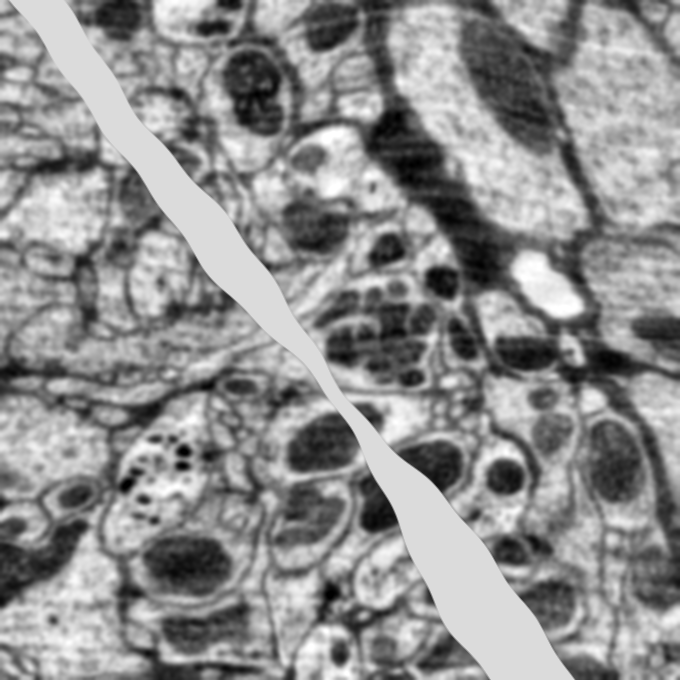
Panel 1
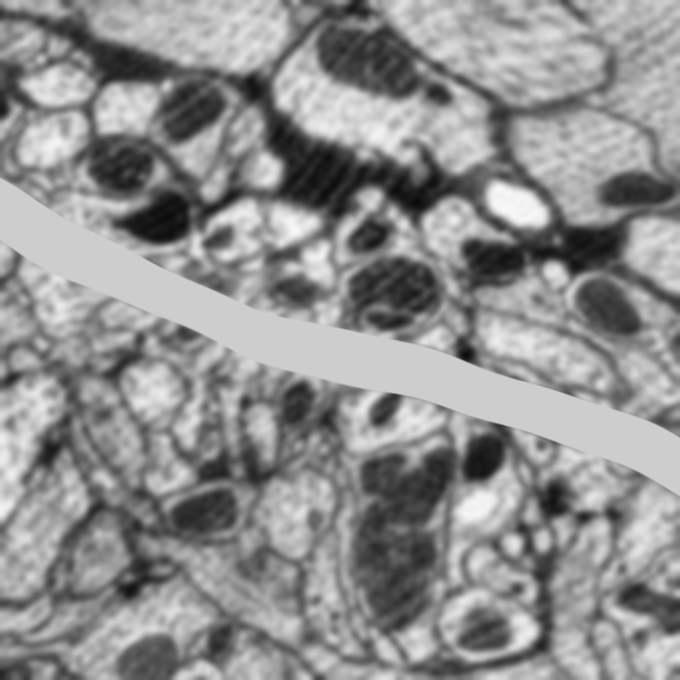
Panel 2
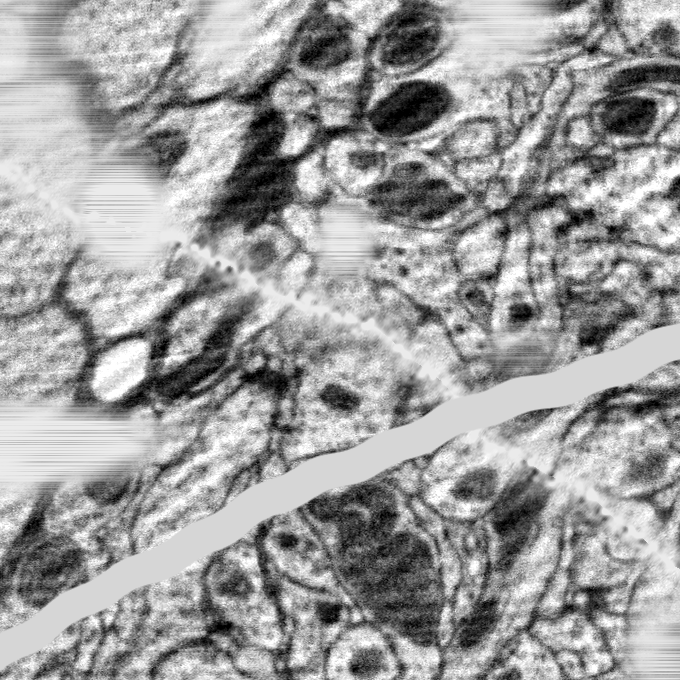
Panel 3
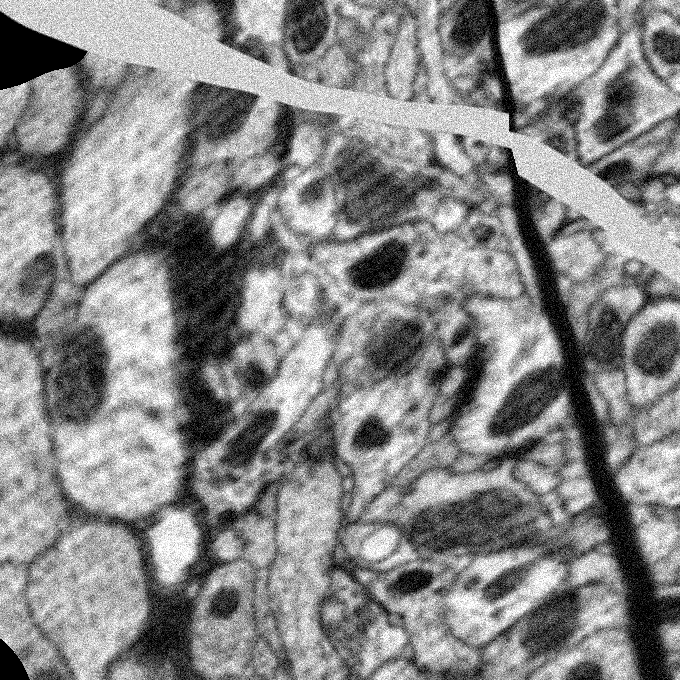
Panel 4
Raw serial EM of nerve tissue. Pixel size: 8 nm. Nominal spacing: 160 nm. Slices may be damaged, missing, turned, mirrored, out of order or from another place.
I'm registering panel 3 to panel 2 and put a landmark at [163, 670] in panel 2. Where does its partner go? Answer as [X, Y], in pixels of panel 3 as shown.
[633, 487]

